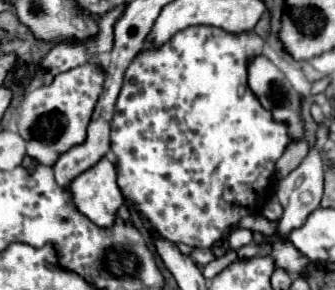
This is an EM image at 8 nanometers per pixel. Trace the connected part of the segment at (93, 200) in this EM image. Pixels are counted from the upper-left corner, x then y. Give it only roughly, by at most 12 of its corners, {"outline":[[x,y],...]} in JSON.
{"outline":[[103,156],[71,180],[77,210],[111,228],[123,194]]}

